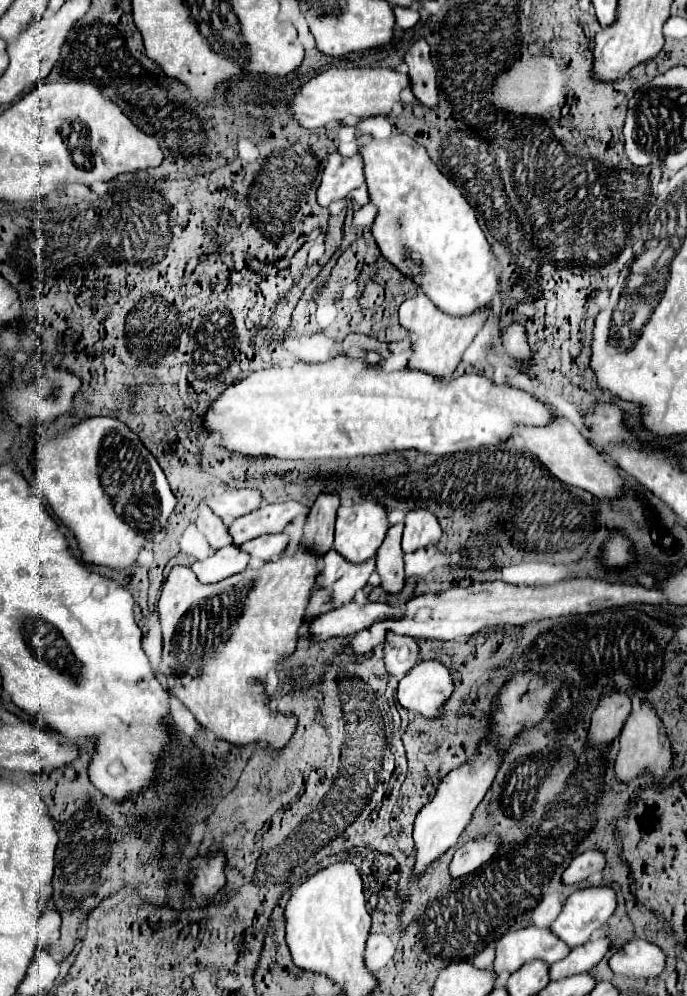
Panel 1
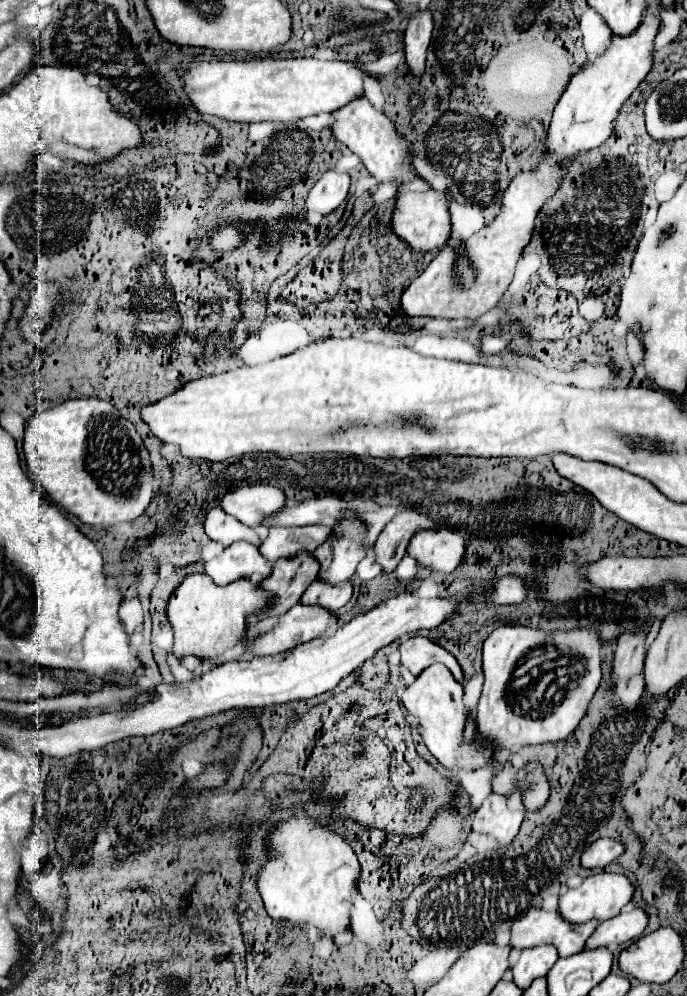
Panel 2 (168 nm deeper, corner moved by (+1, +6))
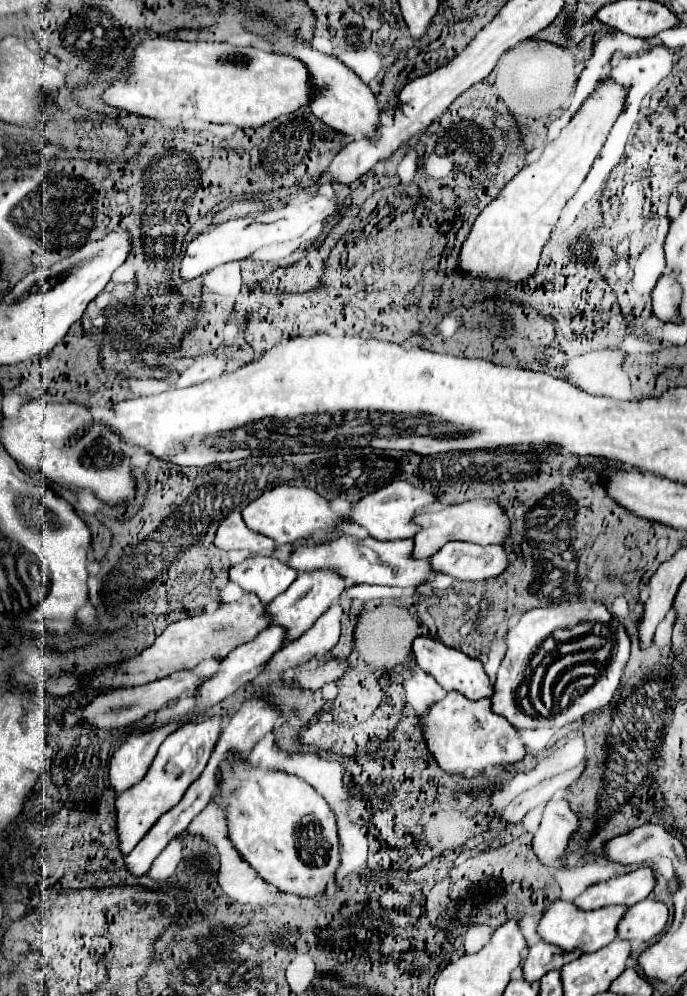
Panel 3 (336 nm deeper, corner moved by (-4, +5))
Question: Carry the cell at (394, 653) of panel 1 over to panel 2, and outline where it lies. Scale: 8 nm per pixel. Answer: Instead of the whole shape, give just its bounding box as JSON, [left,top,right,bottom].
[400,636,462,682]

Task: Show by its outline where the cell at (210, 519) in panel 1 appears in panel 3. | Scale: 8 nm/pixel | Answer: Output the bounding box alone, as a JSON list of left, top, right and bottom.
[215,511,275,555]

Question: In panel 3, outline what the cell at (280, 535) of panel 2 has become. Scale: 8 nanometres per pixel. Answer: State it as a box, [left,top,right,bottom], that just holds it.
[287,535,433,591]

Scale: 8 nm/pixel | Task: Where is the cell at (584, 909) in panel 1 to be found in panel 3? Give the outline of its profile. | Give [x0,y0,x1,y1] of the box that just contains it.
[575,865,655,911]

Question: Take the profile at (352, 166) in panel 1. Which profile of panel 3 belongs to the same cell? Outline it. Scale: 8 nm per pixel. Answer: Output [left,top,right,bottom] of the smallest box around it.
[179,195,337,281]

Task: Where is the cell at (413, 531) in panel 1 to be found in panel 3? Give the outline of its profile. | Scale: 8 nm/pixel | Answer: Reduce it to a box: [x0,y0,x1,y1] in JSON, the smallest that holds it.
[431,541,509,581]

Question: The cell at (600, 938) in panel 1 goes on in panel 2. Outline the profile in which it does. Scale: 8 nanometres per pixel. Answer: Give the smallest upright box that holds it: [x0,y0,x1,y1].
[584,908,648,950]

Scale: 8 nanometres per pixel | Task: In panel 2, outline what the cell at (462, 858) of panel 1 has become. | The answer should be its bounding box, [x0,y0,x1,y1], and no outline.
[472,794,524,848]

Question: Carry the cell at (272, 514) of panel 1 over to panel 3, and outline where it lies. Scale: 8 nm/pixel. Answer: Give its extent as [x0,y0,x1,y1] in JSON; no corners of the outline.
[347,481,437,541]

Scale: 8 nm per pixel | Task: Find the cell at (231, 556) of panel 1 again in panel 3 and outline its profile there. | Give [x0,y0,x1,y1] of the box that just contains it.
[229,557,297,605]

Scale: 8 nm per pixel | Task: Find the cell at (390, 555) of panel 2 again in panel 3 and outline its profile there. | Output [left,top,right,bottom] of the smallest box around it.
[415,499,511,557]

